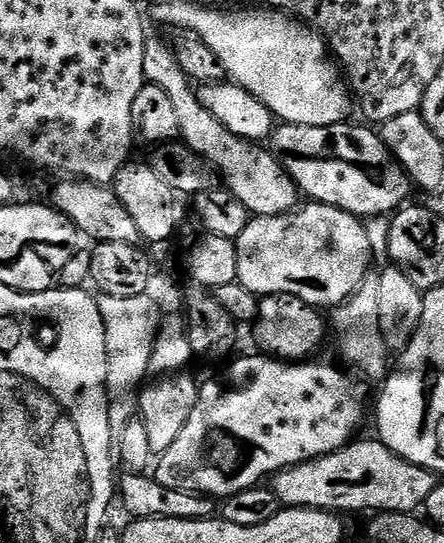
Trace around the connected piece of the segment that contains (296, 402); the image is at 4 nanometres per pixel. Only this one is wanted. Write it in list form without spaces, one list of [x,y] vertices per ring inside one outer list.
[[[257,355],[258,357],[242,357],[227,373],[219,375],[215,381],[201,382],[198,390],[198,402],[196,407],[192,407],[192,415],[188,415],[188,423],[184,423],[184,431],[168,447],[168,451],[160,454],[156,461],[156,480],[164,487],[175,489],[181,493],[193,493],[195,495],[205,495],[210,499],[225,499],[235,497],[238,493],[243,493],[249,489],[261,486],[265,479],[273,478],[274,474],[281,473],[284,469],[291,469],[294,465],[303,465],[306,461],[312,461],[318,457],[324,457],[329,453],[336,453],[355,440],[358,428],[362,425],[362,420],[366,417],[366,389],[362,385],[357,385],[354,381],[346,378],[345,368],[337,369],[334,365],[329,365],[326,361],[319,359],[307,359],[297,363],[275,359],[269,355]]]

